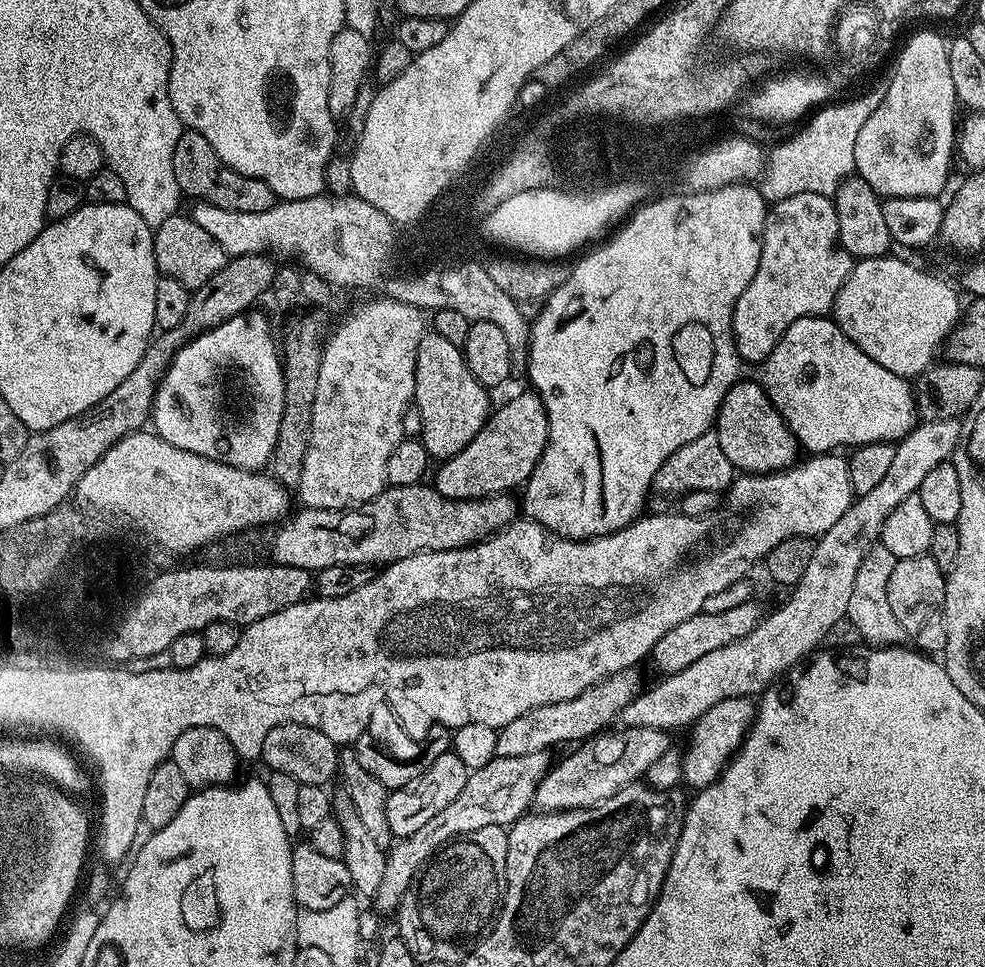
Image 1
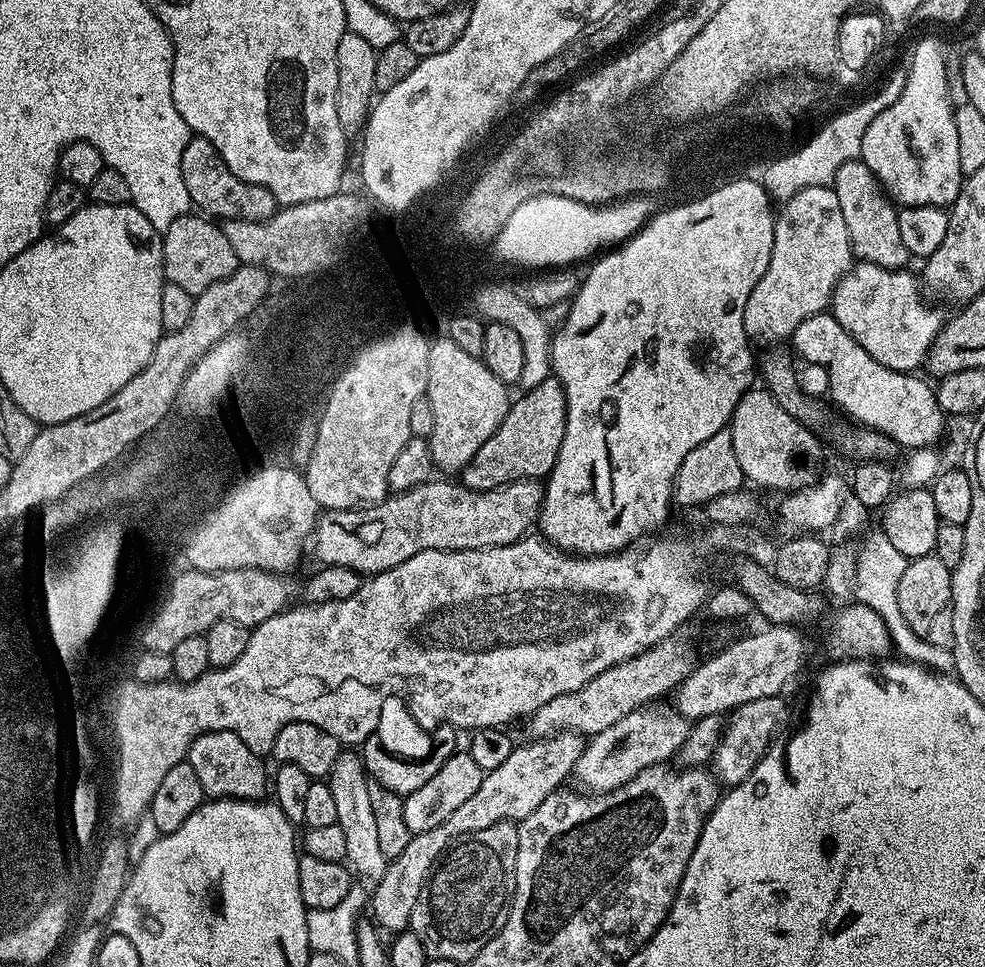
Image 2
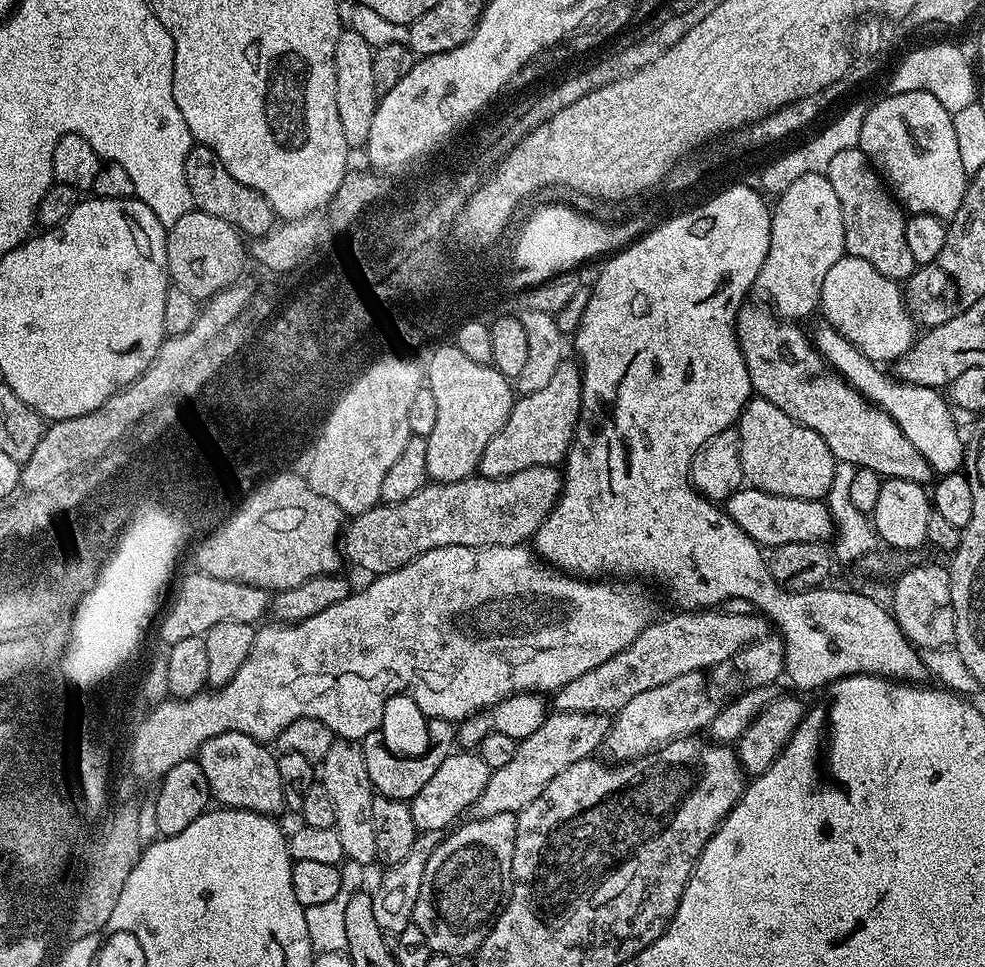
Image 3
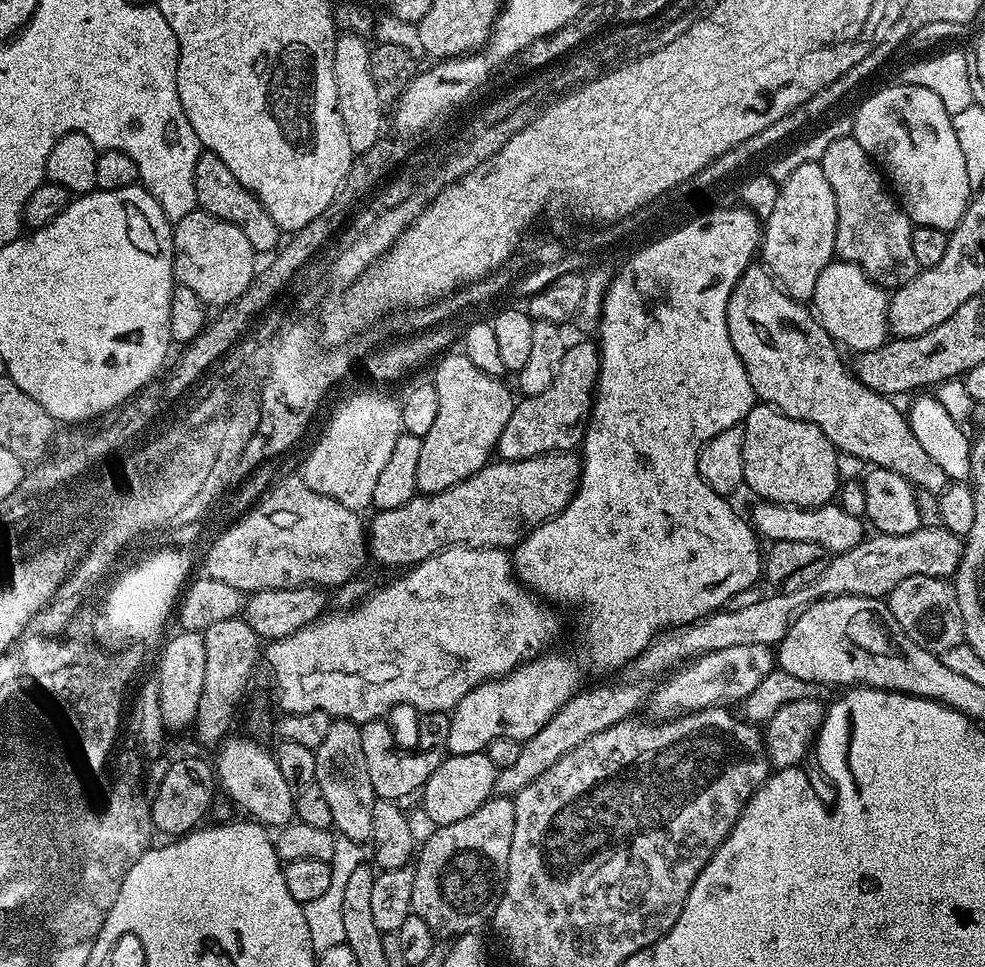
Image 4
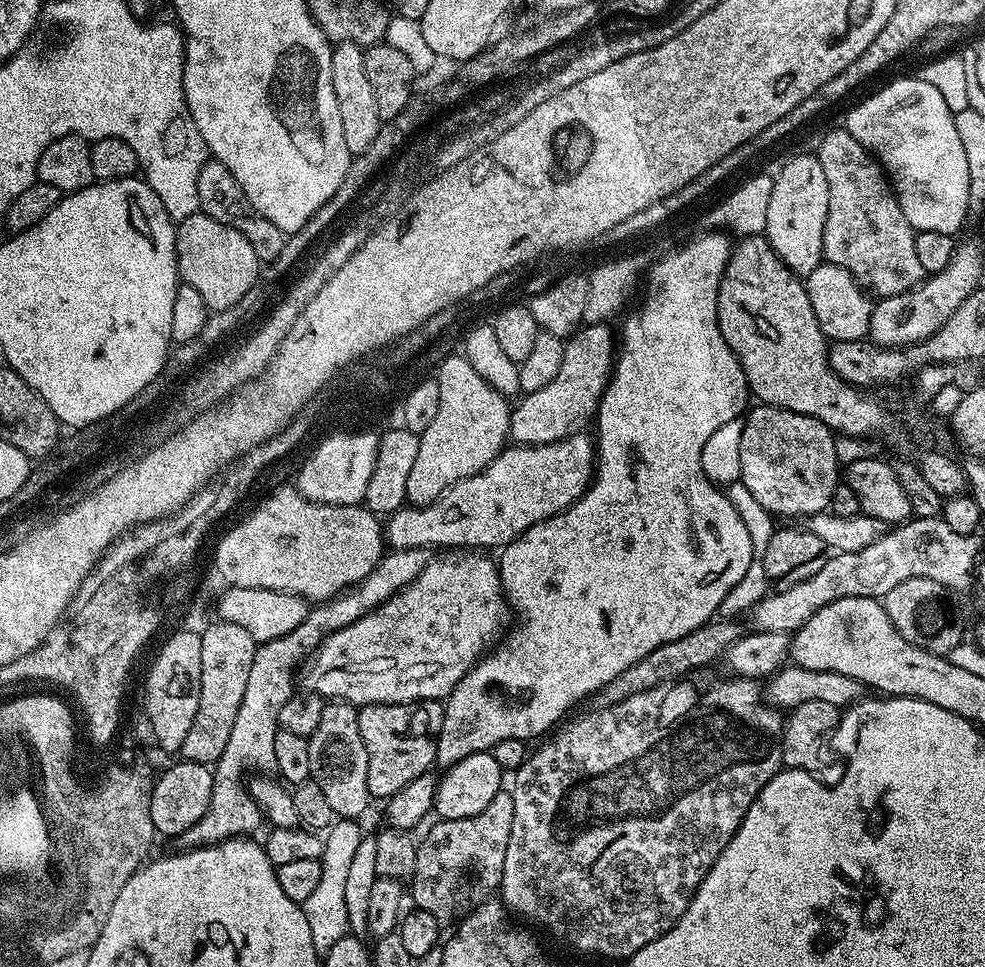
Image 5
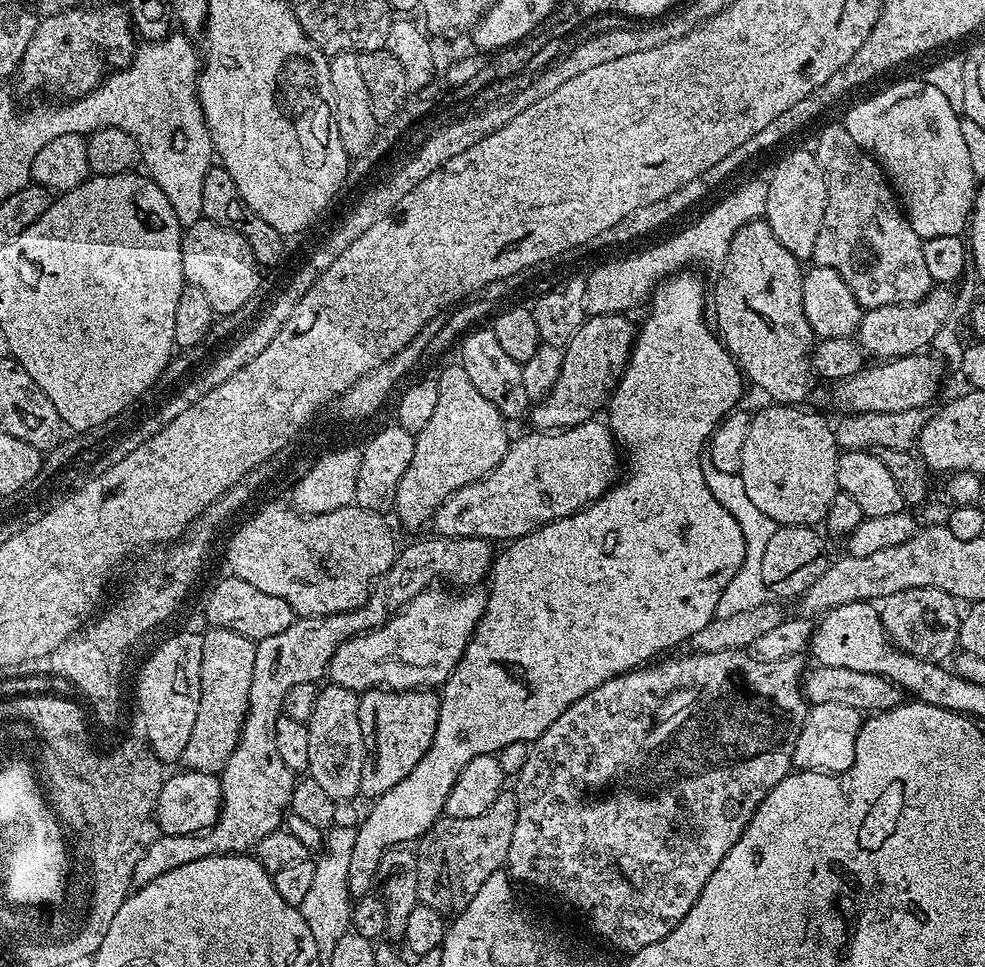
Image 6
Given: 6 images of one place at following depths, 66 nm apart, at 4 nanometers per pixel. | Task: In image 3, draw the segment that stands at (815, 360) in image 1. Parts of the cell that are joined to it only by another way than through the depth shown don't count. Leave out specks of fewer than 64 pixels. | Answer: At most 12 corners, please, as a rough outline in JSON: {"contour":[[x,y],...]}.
{"contour":[[827,322],[812,341],[827,365],[890,414],[937,475],[966,444],[939,389],[886,377]]}

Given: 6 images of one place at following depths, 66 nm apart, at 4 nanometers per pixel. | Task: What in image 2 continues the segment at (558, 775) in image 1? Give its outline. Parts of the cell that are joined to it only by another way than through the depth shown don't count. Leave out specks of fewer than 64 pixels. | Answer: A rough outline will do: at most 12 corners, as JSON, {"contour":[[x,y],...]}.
{"contour":[[673,709],[631,711],[585,743],[574,773],[598,794],[667,763],[689,735]]}

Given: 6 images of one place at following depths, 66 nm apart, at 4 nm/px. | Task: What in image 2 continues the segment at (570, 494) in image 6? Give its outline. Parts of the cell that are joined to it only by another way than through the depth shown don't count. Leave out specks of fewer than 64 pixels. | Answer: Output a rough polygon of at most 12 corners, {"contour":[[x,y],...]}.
{"contour":[[433,478],[316,521],[321,565],[361,574],[426,550],[506,546],[536,480],[475,492]]}

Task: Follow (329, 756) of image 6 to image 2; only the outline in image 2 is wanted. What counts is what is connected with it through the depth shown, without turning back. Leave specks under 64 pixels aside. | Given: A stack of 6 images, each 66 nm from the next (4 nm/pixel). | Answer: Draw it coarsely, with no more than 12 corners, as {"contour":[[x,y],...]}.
{"contour":[[341,751],[326,782],[347,863],[378,878],[378,846],[370,777],[361,753]]}

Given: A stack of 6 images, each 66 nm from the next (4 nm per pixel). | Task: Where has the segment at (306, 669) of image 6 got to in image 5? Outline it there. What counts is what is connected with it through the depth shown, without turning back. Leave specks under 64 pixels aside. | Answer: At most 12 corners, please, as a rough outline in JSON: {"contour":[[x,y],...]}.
{"contour":[[385,551],[362,582],[257,647],[214,790],[181,849],[248,838],[249,774],[276,772],[278,713],[323,637],[358,622],[429,563]]}

